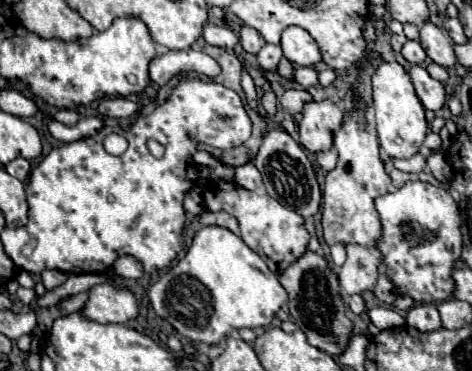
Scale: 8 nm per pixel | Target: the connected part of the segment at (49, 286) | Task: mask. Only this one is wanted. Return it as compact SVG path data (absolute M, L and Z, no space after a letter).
M46 269L46 271L42 273L42 283L44 283L46 291L52 291L52 289L60 287L64 281L66 281L66 273L64 273L64 271L48 271L48 269Z

